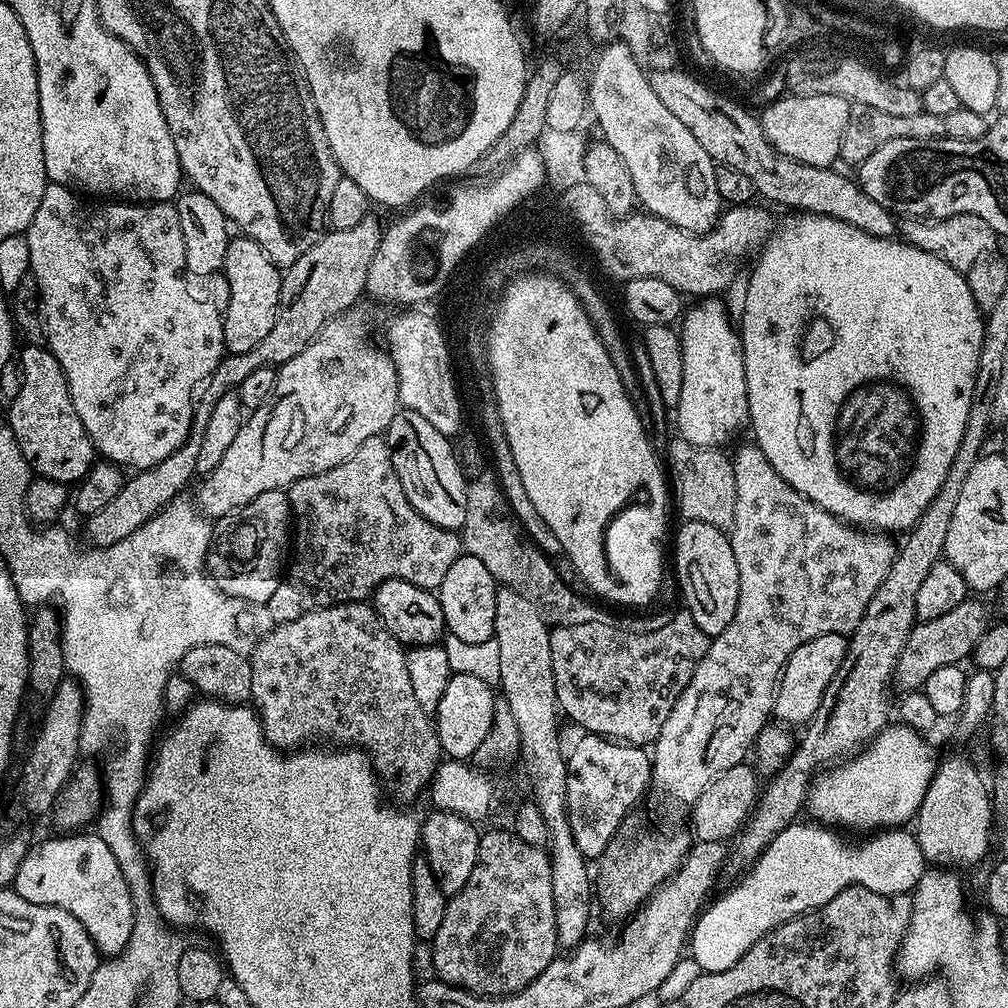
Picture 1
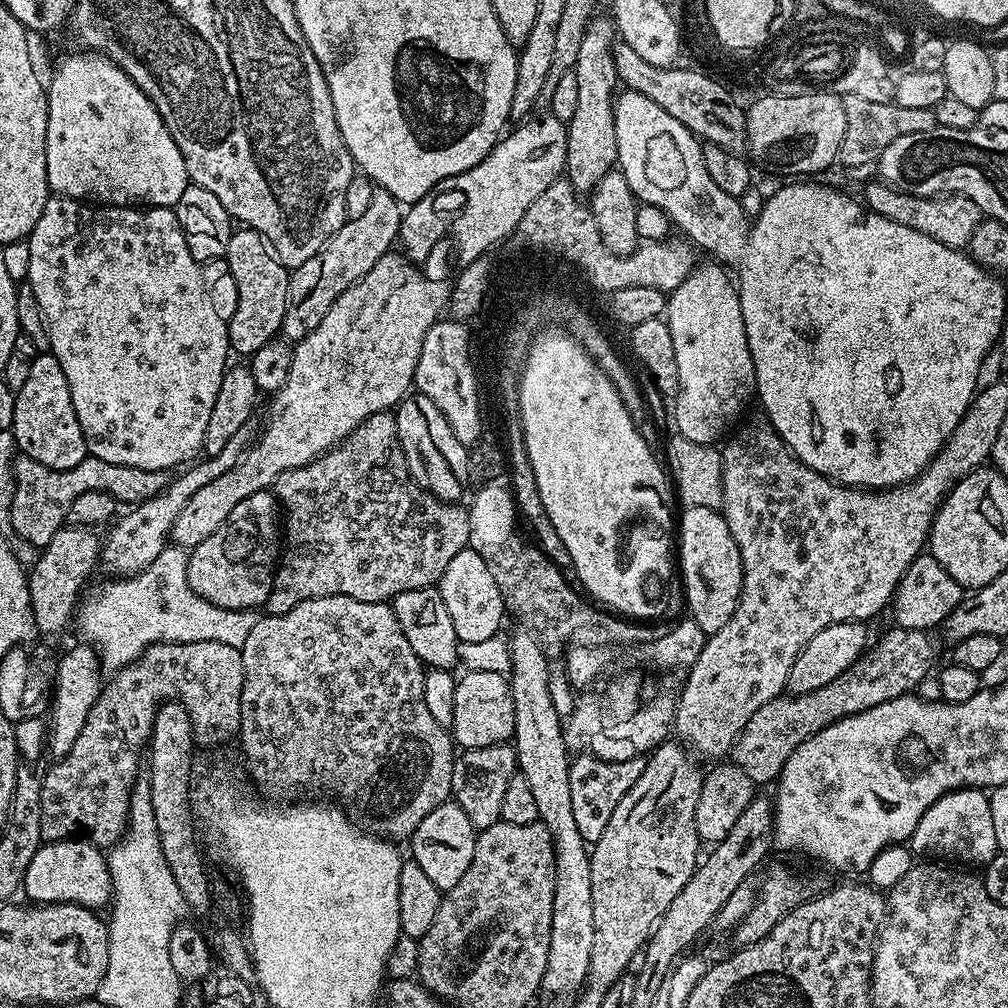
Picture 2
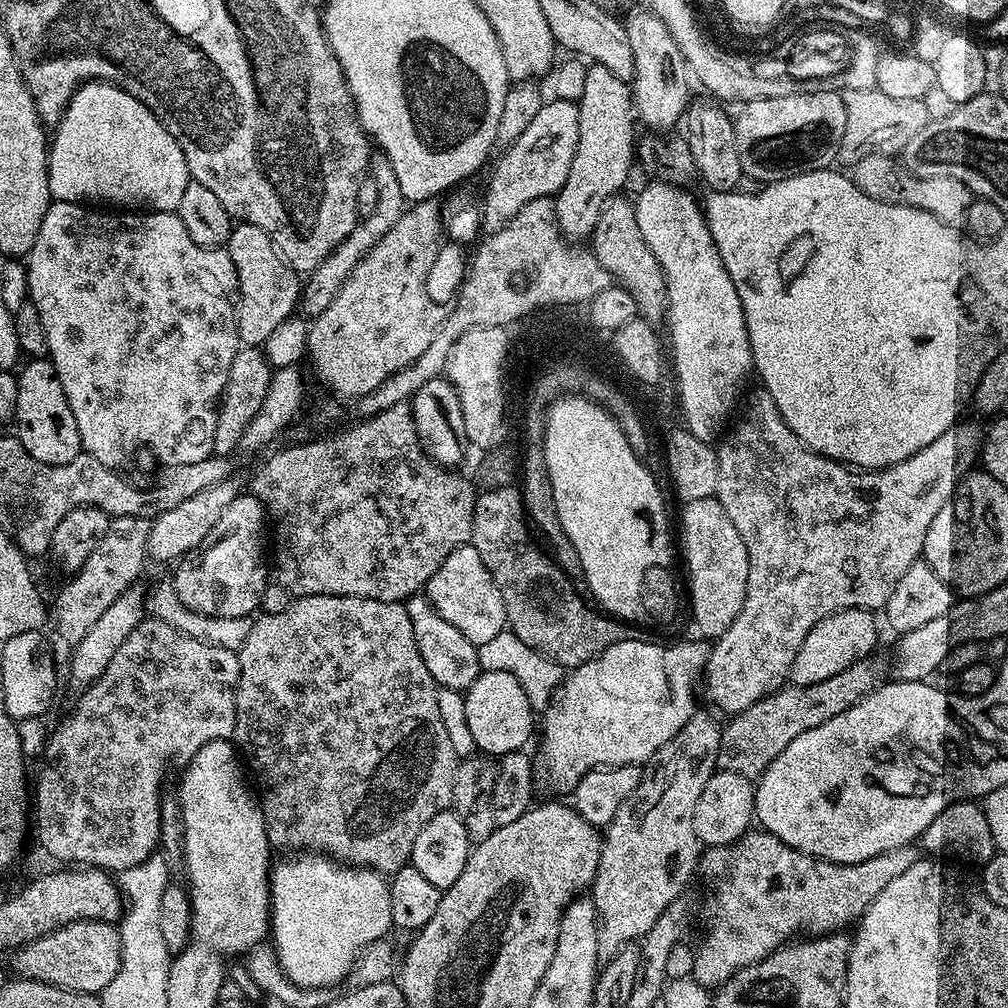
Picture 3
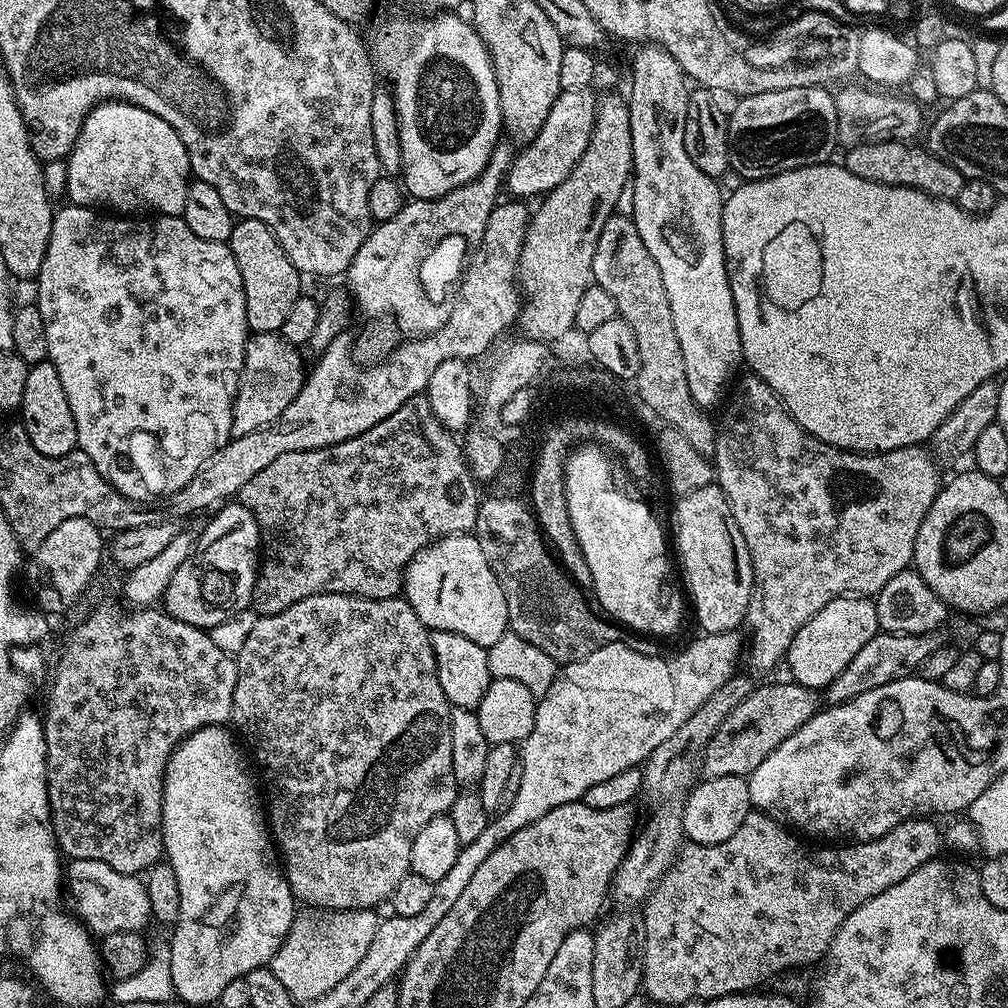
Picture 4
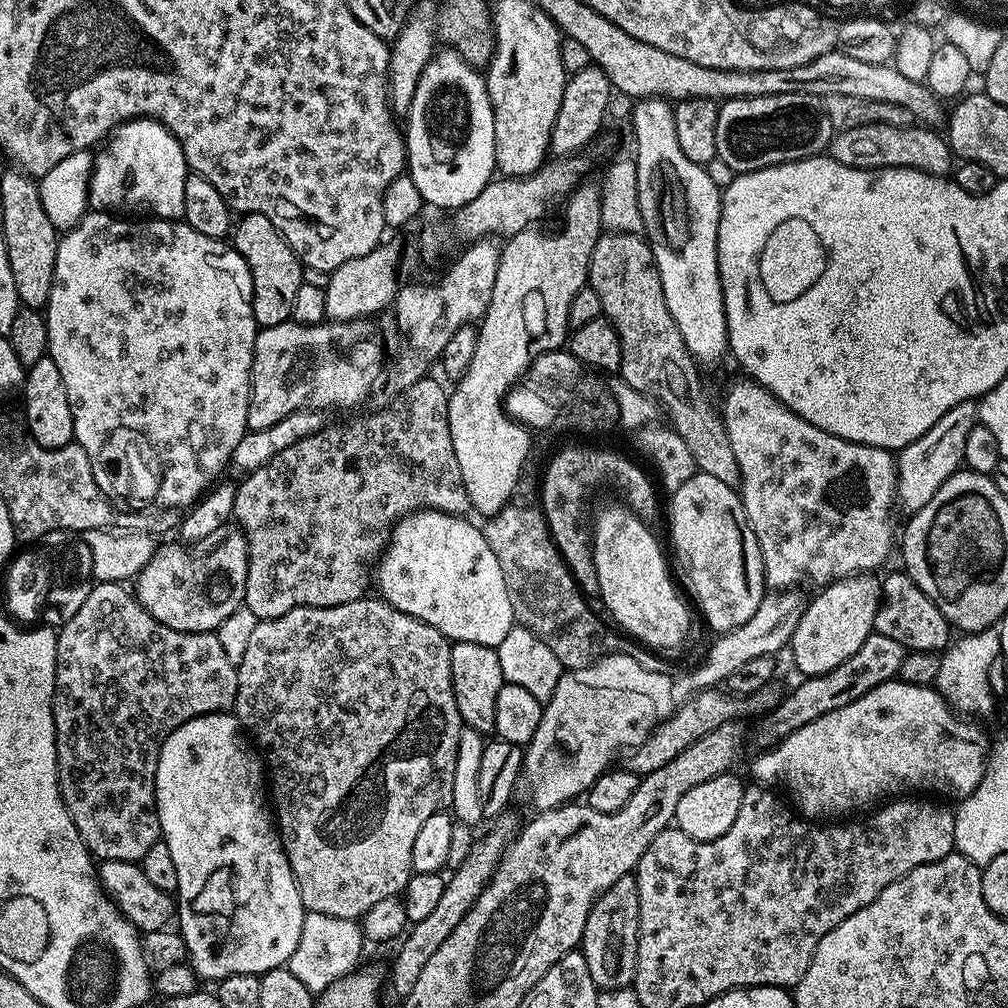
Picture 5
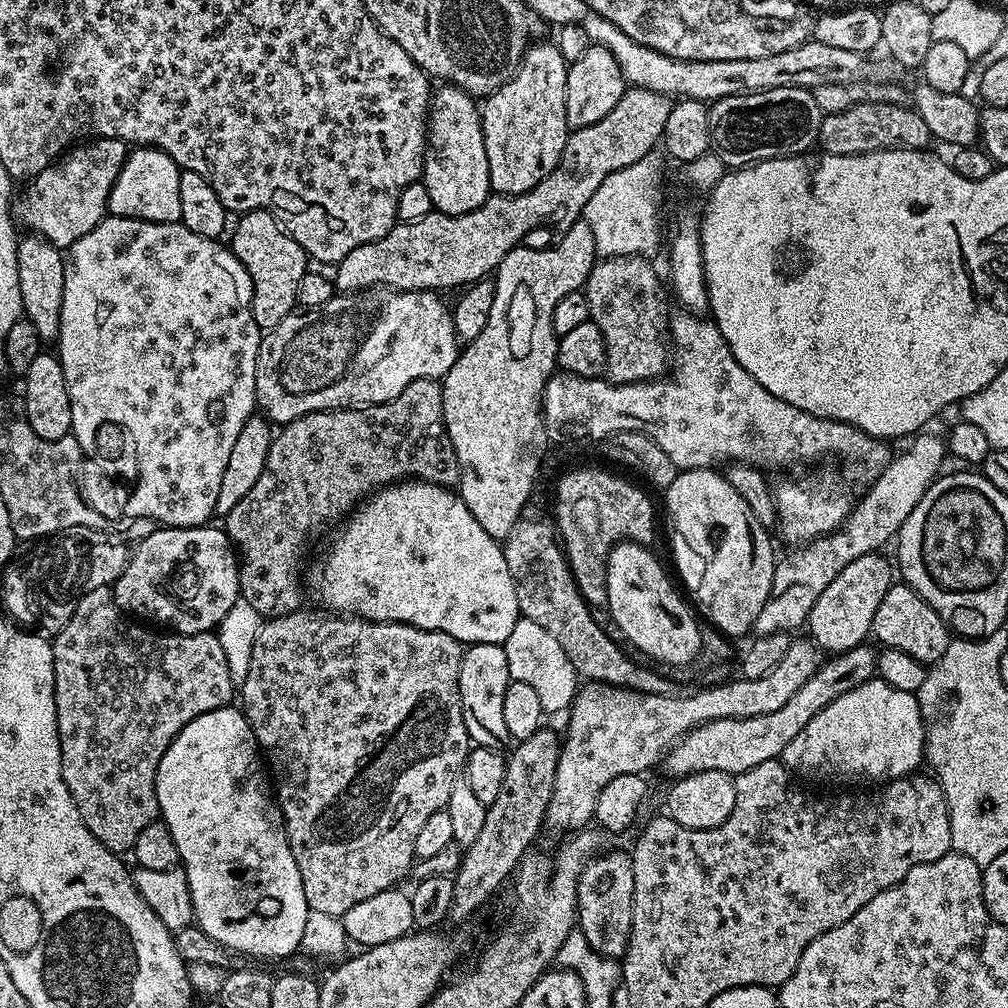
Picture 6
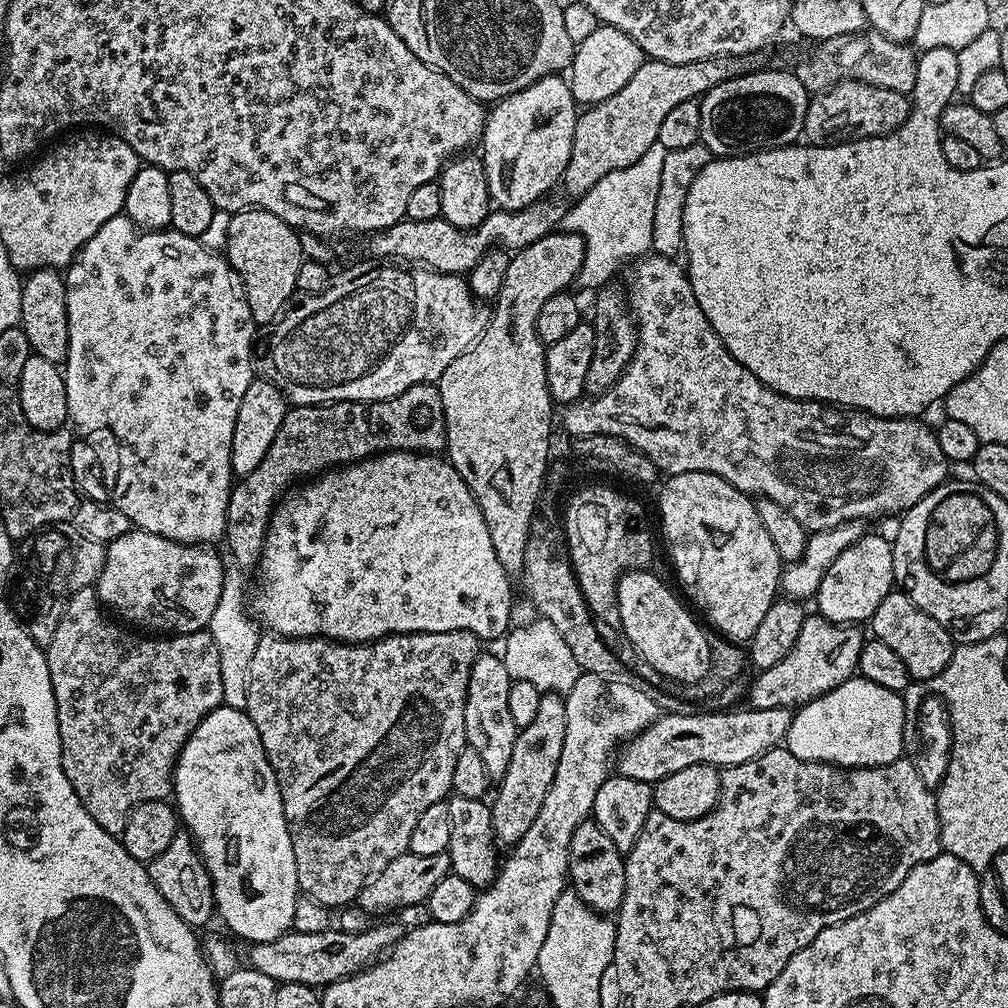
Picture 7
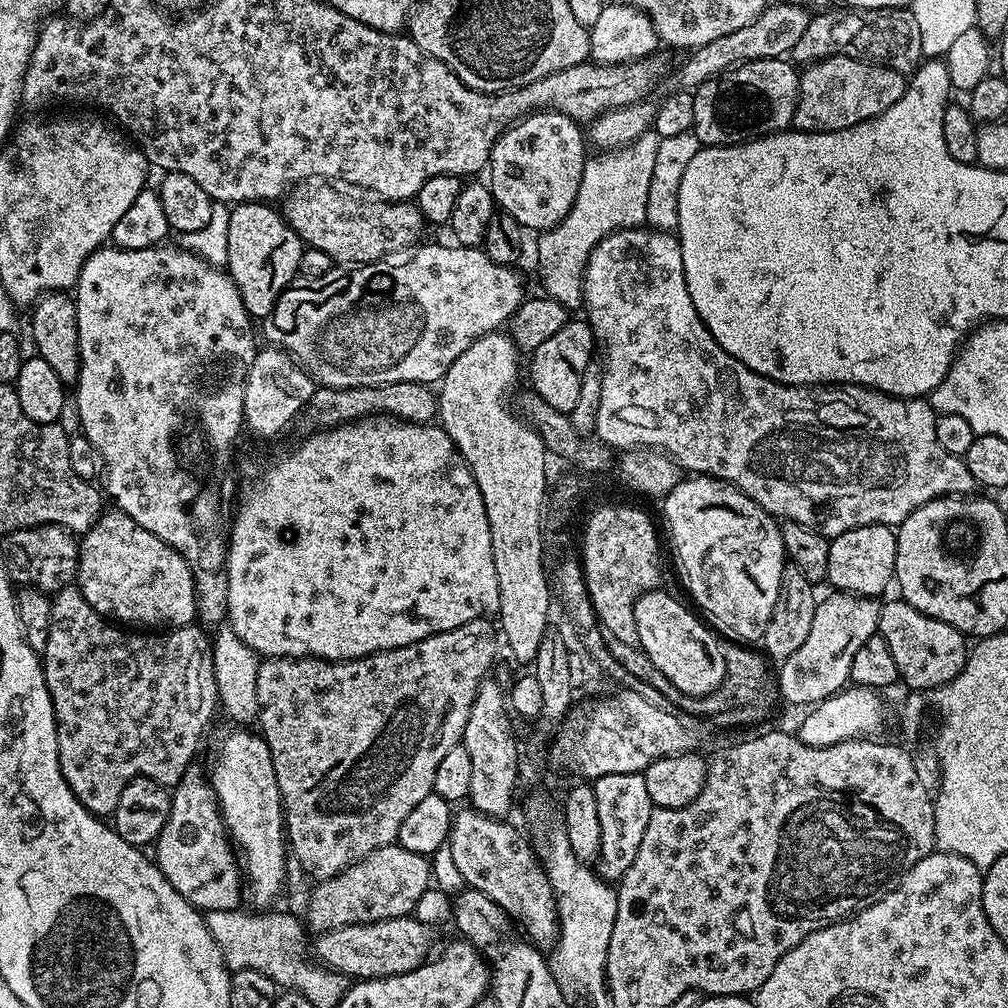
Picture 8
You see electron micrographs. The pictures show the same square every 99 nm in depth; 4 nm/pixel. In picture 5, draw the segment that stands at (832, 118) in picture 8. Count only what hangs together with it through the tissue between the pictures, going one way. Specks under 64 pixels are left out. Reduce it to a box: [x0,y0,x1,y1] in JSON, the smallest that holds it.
[830,124,954,177]

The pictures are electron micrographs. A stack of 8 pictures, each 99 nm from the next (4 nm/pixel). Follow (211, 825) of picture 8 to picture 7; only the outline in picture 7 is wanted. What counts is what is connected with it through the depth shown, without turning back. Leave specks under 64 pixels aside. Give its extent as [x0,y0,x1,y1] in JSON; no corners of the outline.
[147,831,214,929]

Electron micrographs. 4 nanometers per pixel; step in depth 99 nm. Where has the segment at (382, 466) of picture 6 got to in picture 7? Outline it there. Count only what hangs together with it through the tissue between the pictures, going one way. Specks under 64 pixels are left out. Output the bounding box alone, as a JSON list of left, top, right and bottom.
[223,384,446,569]

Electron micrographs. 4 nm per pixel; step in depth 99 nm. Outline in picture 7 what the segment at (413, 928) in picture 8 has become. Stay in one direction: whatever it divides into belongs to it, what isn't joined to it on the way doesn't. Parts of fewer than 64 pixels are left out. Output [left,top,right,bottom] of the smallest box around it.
[242,923,402,990]

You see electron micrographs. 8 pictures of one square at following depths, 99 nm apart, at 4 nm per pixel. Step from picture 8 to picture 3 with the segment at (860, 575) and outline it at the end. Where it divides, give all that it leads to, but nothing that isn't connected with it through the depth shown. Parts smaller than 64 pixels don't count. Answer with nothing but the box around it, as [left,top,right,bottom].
[790,608,876,686]

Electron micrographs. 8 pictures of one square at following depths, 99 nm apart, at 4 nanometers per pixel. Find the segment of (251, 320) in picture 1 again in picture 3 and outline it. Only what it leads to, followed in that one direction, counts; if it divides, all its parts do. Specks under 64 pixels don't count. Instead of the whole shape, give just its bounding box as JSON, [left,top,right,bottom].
[226,223,302,346]

